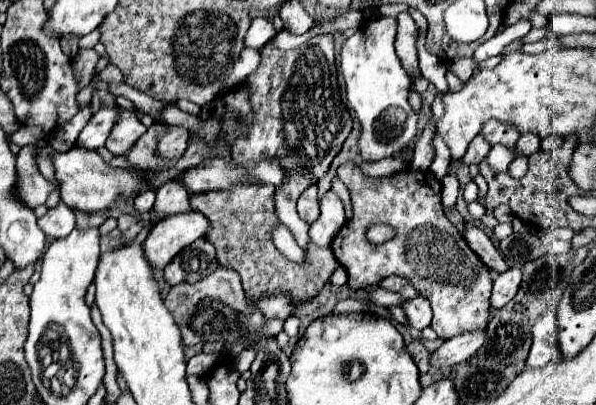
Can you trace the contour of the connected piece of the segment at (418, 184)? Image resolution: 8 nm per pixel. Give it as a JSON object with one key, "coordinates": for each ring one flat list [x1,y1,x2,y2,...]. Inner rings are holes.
{"coordinates":[[344,163,338,169,338,179,348,187,352,197,352,219,344,223,344,227,336,233,330,247,334,251,334,257,342,267,348,271,348,289,366,289,378,285,382,279,390,275,406,277,414,289,430,299,434,317,432,317,432,329,438,333,440,339,452,339,466,331,484,331,488,325,488,311,490,311,490,289,492,289,492,275,482,265,482,261,476,257,476,253,468,247,464,237,458,233,458,229,446,219,442,203,440,203,440,191,442,185,434,177,430,169,426,171,414,171,404,169,400,173,394,173,390,177,374,179,366,177,354,163],[372,223,386,223,396,229,396,237,378,245,372,245,366,239,366,227]]}

